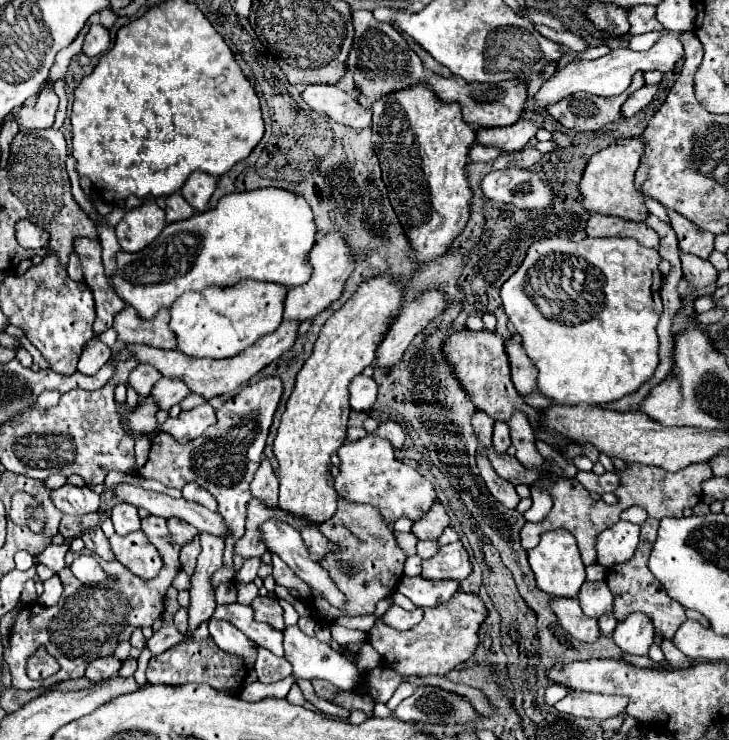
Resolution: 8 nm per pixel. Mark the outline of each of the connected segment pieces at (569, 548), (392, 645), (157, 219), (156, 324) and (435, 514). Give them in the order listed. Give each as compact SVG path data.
M554 529L554 531L546 531L546 535L542 535L538 547L528 551L528 563L536 575L536 583L538 587L554 597L576 597L586 573L584 573L584 563L580 559L578 547L576 547L576 539L564 531L564 529Z
M456 591L448 603L424 609L424 619L408 631L376 621L376 625L368 631L368 643L382 655L384 661L392 661L390 669L402 677L444 675L472 657L478 645L478 627L484 619L484 603L476 595Z
M146 201L142 207L130 209L116 225L116 235L122 251L138 253L164 229L164 211L154 203Z
M124 307L114 317L114 331L118 333L120 343L146 343L150 347L174 349L174 333L168 327L170 313L164 309L154 319L142 321L132 307Z
M436 501L434 507L430 507L430 511L426 511L426 515L422 515L422 519L416 519L412 523L412 533L418 539L436 539L442 535L442 531L448 527L448 515L444 511L444 507Z

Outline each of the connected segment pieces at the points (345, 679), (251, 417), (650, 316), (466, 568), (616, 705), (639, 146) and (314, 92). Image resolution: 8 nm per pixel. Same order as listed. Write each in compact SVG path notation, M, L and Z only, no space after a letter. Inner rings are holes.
M292 625L292 627L284 629L284 651L286 651L286 659L294 667L292 675L296 679L308 679L308 681L312 681L312 679L326 679L328 683L334 683L338 689L346 689L346 691L356 689L356 685L360 681L358 679L360 671L356 669L356 665L352 665L342 653L334 651L328 643L322 643L316 637L304 635L298 625Z
M266 377L248 385L234 399L224 403L224 407L216 413L218 423L214 427L206 429L204 435L186 445L178 443L172 435L166 435L166 431L154 435L154 439L150 439L150 435L134 435L136 457L134 467L126 471L126 475L154 479L176 489L182 489L184 483L196 481L216 497L220 513L246 513L246 505L252 499L250 483L260 465L280 395L282 381L278 377Z
M608 237L608 239L582 239L578 243L570 241L570 239L540 239L534 245L530 245L520 269L502 285L500 289L500 297L502 297L502 305L504 311L510 319L510 323L514 325L516 333L522 337L522 345L528 353L528 357L534 361L534 365L538 367L538 391L550 399L554 399L560 405L578 405L578 403L586 403L586 405L604 405L610 401L618 401L626 395L636 393L644 383L648 383L660 363L658 359L658 333L656 333L656 325L660 321L662 315L662 301L660 301L660 271L658 271L658 263L660 263L660 255L654 249L646 249L642 247L638 241L634 239L616 239L616 237Z
M456 541L456 543L448 543L440 547L434 557L424 559L420 575L432 581L438 581L438 579L462 581L470 573L472 573L472 567L468 561L468 553L462 547L462 543Z
M572 691L564 699L560 699L554 709L560 713L568 713L574 717L588 717L602 721L606 717L614 717L626 709L626 697L620 695L598 695L598 693L582 693Z
M630 139L624 145L610 145L598 153L594 153L586 169L582 173L582 179L578 183L578 191L582 195L582 205L588 213L602 213L602 215L614 215L622 217L626 221L644 221L648 211L642 203L640 193L632 187L634 173L640 165L640 157L644 155L644 143L640 139Z
M308 85L302 91L304 103L336 123L362 129L372 123L372 111L364 109L356 97L340 89L338 85Z

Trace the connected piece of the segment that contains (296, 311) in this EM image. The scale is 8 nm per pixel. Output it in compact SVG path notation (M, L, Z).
M326 233L326 235L318 235L318 239L316 239L316 243L310 251L310 265L314 269L310 281L300 285L300 287L292 287L286 293L284 321L314 319L330 303L334 303L342 295L342 289L344 289L344 283L346 283L348 275L354 271L354 257L352 257L350 245L346 243L346 239L340 233Z

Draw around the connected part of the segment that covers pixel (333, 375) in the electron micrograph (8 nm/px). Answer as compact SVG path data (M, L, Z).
M368 279L324 323L312 357L304 363L296 377L296 387L286 403L286 411L274 439L274 455L280 465L280 509L294 515L306 515L314 523L324 523L336 513L338 495L332 487L334 479L330 473L330 459L346 441L350 415L348 387L350 381L374 361L376 347L388 331L392 317L400 309L400 297L402 285L392 279Z

